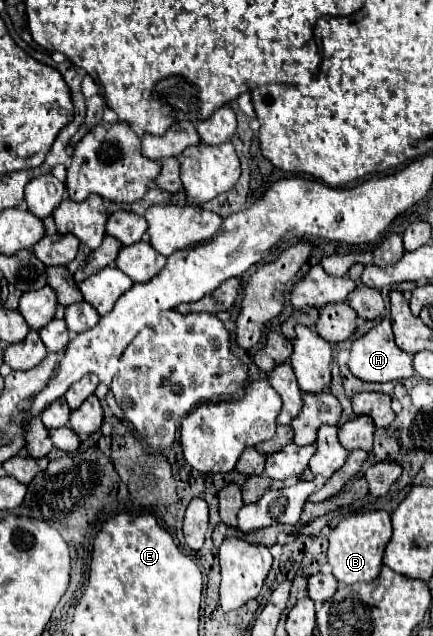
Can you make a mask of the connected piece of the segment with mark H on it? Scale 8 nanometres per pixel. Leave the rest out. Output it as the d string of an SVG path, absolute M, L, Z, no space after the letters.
M384 317L384 321L380 321L370 333L366 333L362 339L358 339L358 341L352 345L348 367L350 367L350 371L352 371L358 379L370 381L370 383L400 381L400 379L408 379L408 377L414 375L412 355L404 353L404 351L394 343L392 323L390 323L388 317Z

